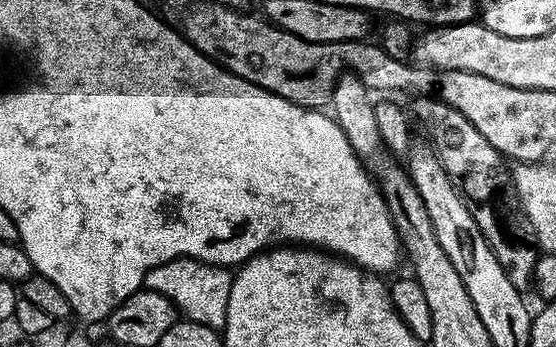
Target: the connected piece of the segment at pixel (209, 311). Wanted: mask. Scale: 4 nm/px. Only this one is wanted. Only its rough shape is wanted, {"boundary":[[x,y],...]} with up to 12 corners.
{"boundary":[[183,258],[145,287],[185,319],[226,327],[231,269]]}

